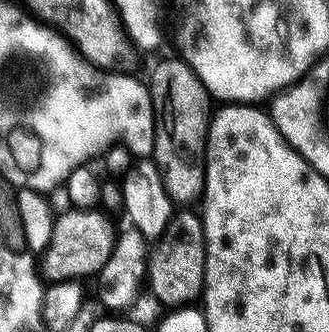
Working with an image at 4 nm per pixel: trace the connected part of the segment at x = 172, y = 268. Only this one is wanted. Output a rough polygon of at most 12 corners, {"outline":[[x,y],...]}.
{"outline":[[178,211],[148,253],[148,285],[166,307],[197,302],[206,240]]}

